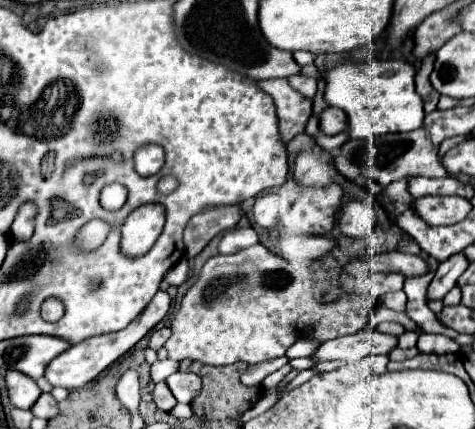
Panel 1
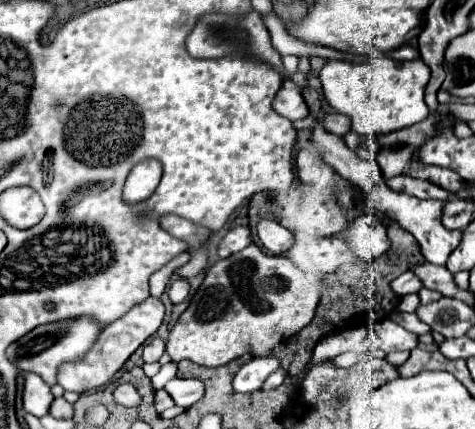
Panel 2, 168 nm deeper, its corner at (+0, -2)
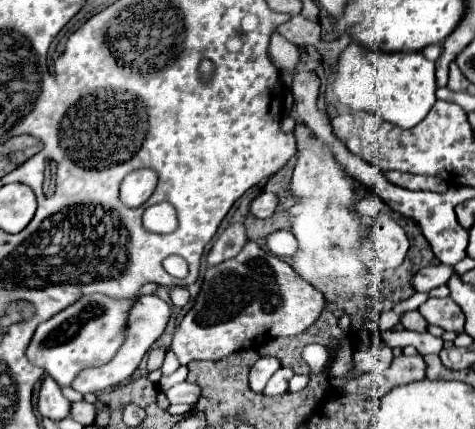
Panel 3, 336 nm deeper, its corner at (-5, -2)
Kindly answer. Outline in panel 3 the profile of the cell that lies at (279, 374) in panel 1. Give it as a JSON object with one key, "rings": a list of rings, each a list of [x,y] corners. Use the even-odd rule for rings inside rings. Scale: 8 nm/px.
{"rings":[[[280,367],[280,369],[272,375],[272,379],[268,381],[264,393],[266,393],[266,395],[286,393],[286,391],[288,391],[288,381],[292,379],[292,375],[294,375],[294,371],[290,371],[290,367]]]}

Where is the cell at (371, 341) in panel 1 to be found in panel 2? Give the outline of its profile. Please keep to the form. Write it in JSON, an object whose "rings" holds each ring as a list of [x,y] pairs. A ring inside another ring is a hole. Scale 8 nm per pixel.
{"rings":[[[385,319],[379,323],[379,337],[383,341],[383,351],[397,351],[397,349],[405,349],[411,351],[419,345],[419,337],[407,329],[403,329],[401,325],[397,325],[391,319]]]}

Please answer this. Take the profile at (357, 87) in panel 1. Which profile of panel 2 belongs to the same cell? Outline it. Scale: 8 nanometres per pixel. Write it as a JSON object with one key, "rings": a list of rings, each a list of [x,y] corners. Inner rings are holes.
{"rings":[[[373,57],[365,63],[327,61],[319,73],[327,103],[353,121],[353,131],[361,137],[375,137],[411,127],[429,115],[423,91],[429,81],[429,67],[421,59],[393,61],[389,57]]]}

